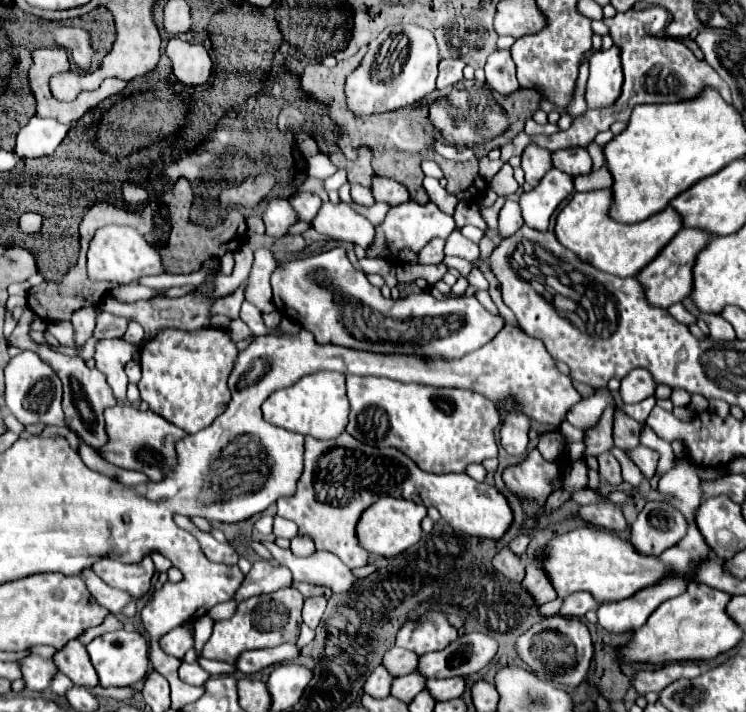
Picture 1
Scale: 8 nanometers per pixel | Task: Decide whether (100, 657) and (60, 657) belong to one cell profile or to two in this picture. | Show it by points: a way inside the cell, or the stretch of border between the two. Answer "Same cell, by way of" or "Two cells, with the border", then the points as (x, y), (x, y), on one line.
Two cells, with the border (86, 646), (86, 650), (88, 651), (89, 657), (91, 658), (91, 663), (95, 668), (96, 674), (99, 676), (100, 685)

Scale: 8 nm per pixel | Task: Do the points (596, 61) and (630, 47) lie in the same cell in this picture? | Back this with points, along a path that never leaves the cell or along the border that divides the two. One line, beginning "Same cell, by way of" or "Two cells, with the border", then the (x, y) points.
Two cells, with the border (590, 108), (606, 109), (612, 107), (621, 96), (624, 75), (620, 62), (619, 48), (614, 46)

